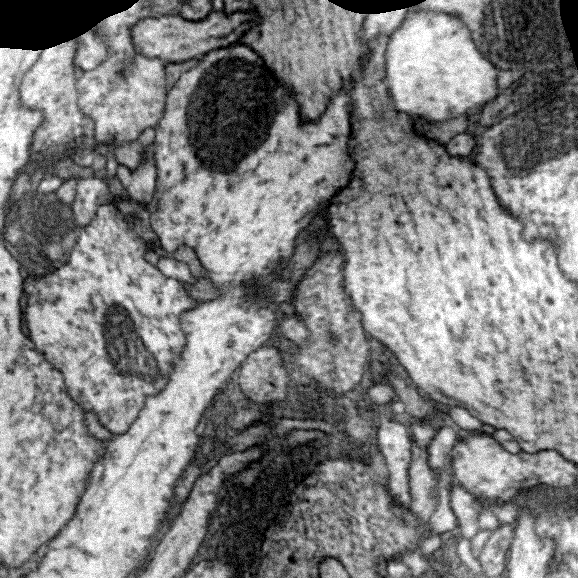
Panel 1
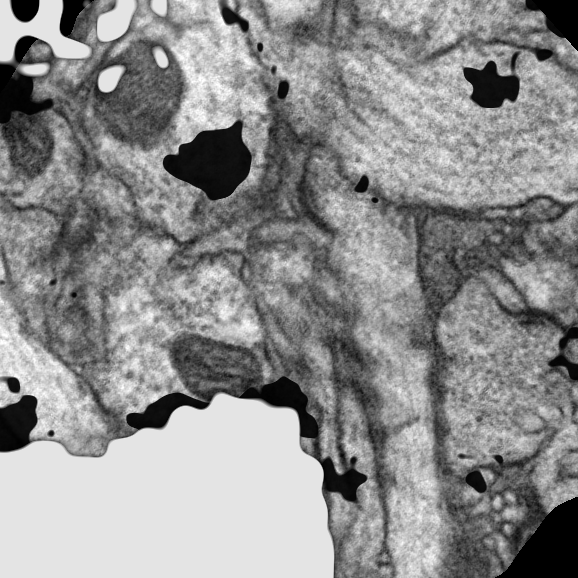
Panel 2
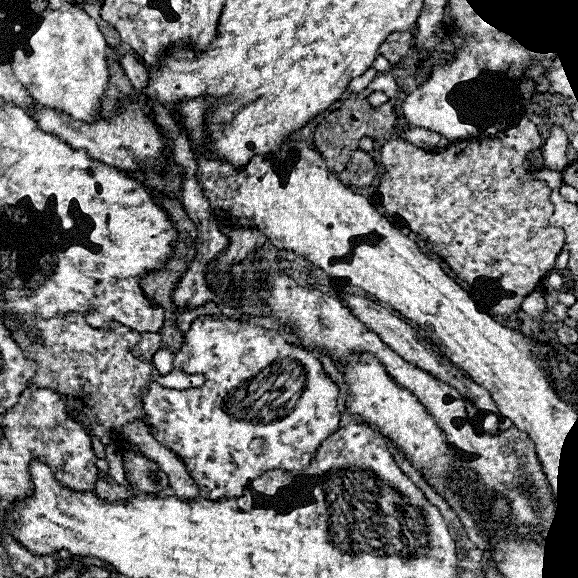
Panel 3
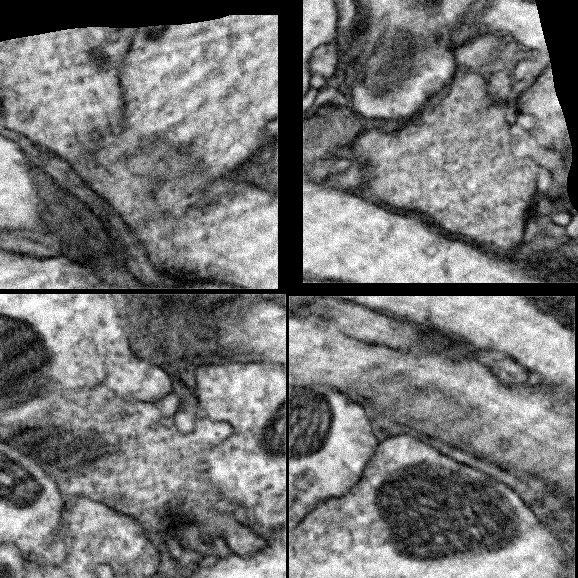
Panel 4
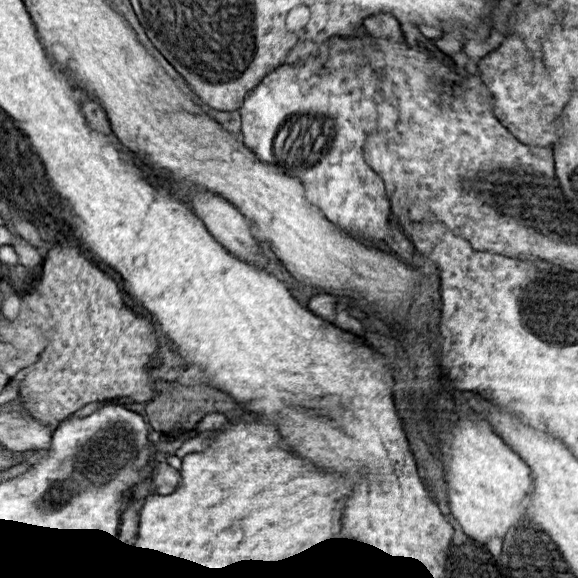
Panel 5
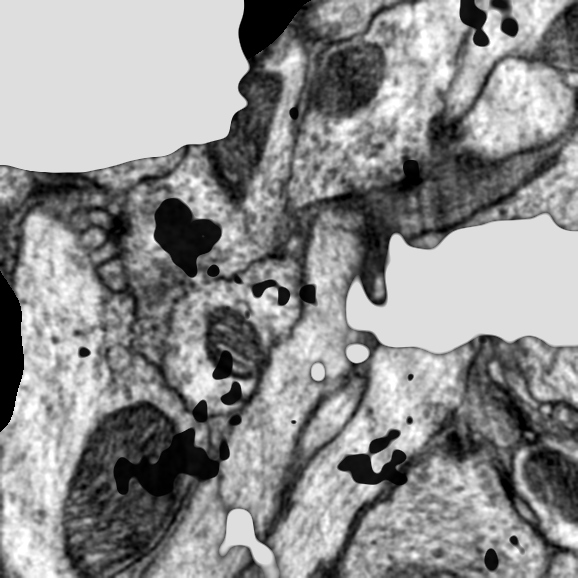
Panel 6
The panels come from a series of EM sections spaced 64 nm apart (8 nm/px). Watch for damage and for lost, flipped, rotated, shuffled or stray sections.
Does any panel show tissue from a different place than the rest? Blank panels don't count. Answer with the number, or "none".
none

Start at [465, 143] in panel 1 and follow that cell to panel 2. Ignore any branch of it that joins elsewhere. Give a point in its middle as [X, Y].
[344, 21]

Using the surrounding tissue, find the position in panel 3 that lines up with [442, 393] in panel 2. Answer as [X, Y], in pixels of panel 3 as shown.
[443, 263]

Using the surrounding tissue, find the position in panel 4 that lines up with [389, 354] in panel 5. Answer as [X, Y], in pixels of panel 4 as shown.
[148, 269]

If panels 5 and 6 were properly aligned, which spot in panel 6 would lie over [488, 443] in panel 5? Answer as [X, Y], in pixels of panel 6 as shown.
[484, 110]

